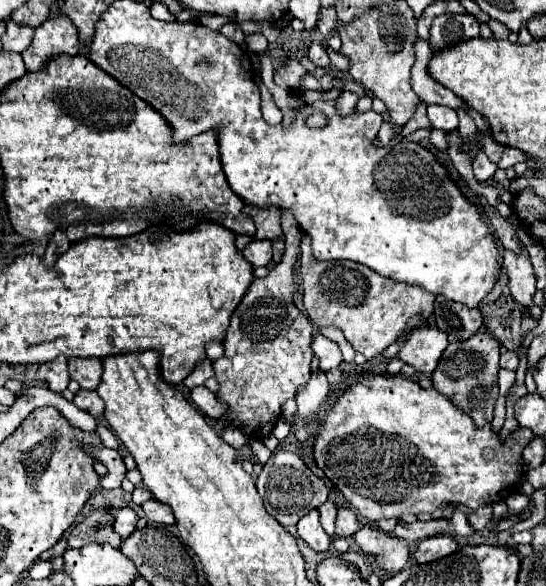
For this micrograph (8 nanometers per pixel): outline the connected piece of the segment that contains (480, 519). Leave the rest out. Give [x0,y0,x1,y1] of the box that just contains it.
[467,507,493,531]

